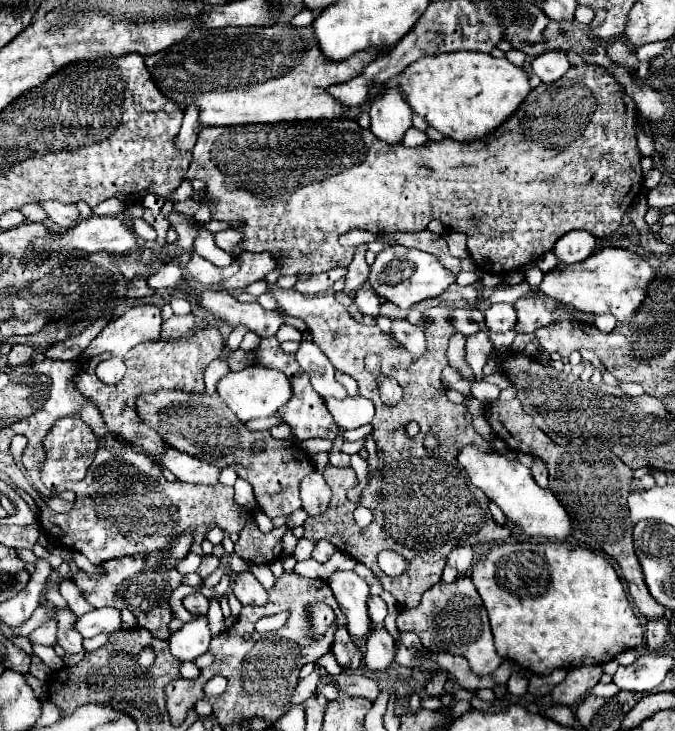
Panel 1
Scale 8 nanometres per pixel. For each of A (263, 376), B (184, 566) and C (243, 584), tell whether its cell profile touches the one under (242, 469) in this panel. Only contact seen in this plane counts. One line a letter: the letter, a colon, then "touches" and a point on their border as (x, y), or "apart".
A: touches (229, 407)
B: apart
C: apart

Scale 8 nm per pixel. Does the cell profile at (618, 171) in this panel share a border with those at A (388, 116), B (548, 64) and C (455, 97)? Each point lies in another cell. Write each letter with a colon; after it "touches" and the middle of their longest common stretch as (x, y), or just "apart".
A: touches (382, 140)
B: touches (560, 77)
C: touches (494, 131)

